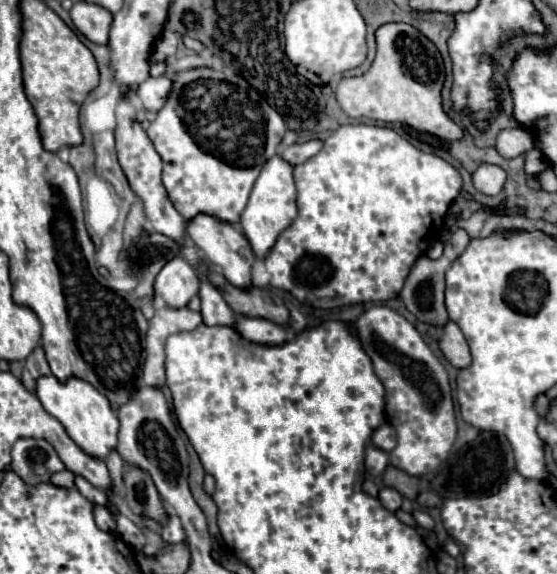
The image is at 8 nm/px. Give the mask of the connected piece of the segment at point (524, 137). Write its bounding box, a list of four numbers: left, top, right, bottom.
[496,128,534,158]

